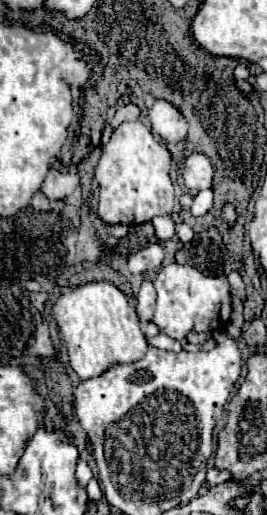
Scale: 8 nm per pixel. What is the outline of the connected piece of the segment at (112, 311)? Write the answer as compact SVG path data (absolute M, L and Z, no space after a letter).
M108 281L86 283L66 295L60 295L52 307L52 313L64 339L70 367L80 379L98 377L112 363L138 361L148 351L134 304Z

